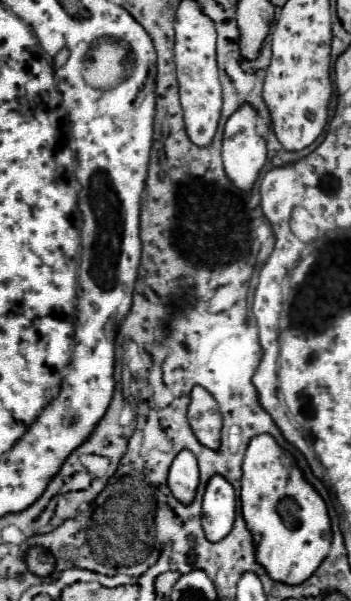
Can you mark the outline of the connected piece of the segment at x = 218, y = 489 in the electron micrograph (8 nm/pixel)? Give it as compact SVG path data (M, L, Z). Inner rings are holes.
M221 475L211 477L203 497L203 531L209 541L221 541L235 521L235 491Z

